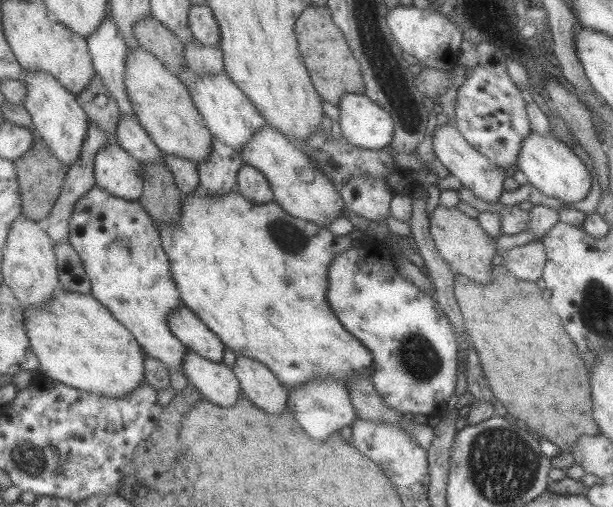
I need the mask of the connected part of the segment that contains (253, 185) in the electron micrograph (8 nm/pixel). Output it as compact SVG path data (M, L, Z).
M247 164L240 171L240 182L237 190L248 196L256 203L272 203L277 201L275 188L263 171L257 167Z

